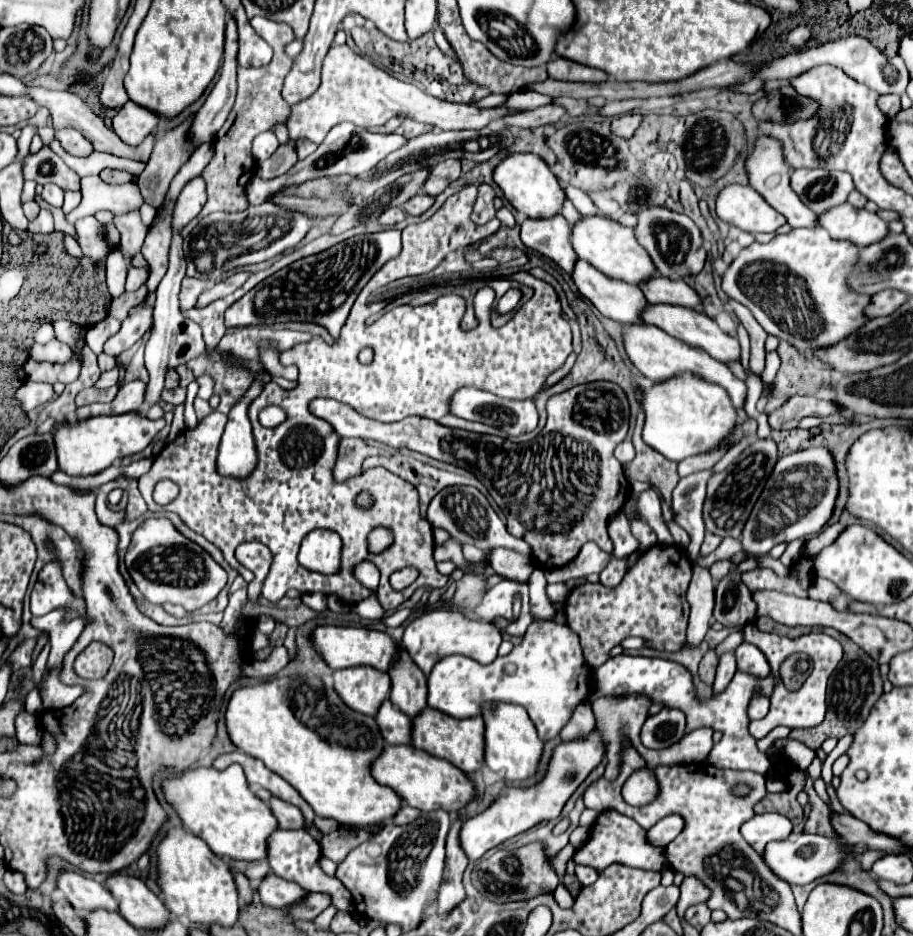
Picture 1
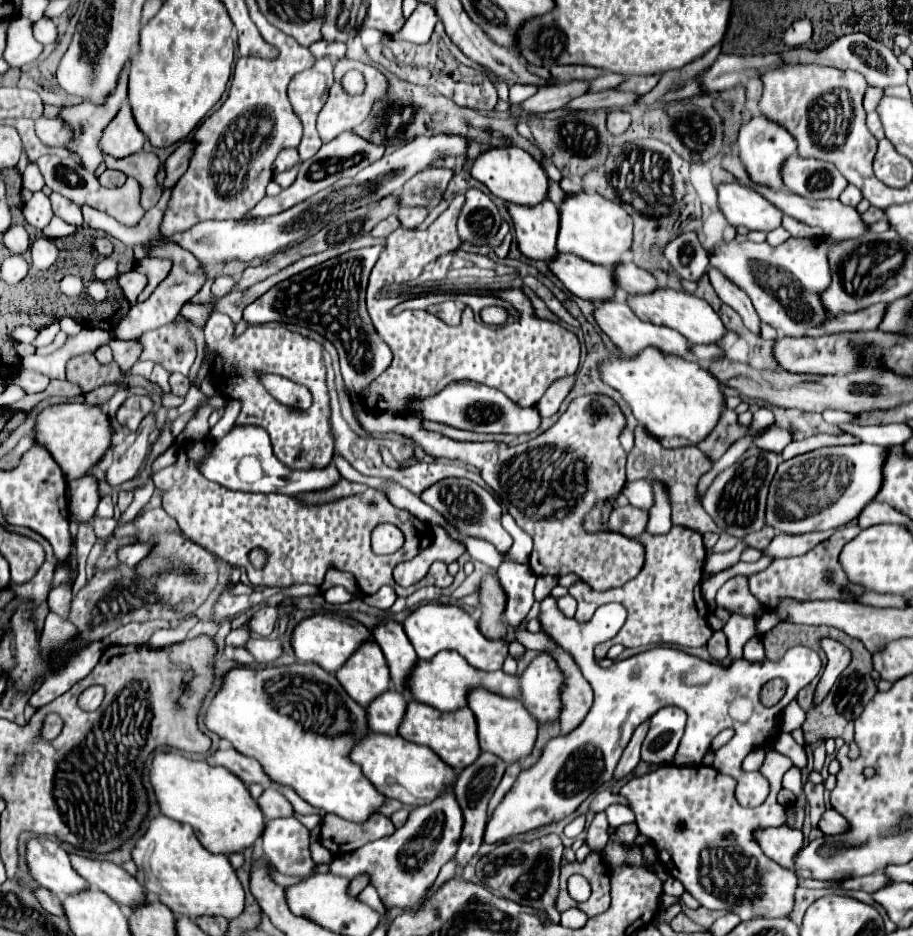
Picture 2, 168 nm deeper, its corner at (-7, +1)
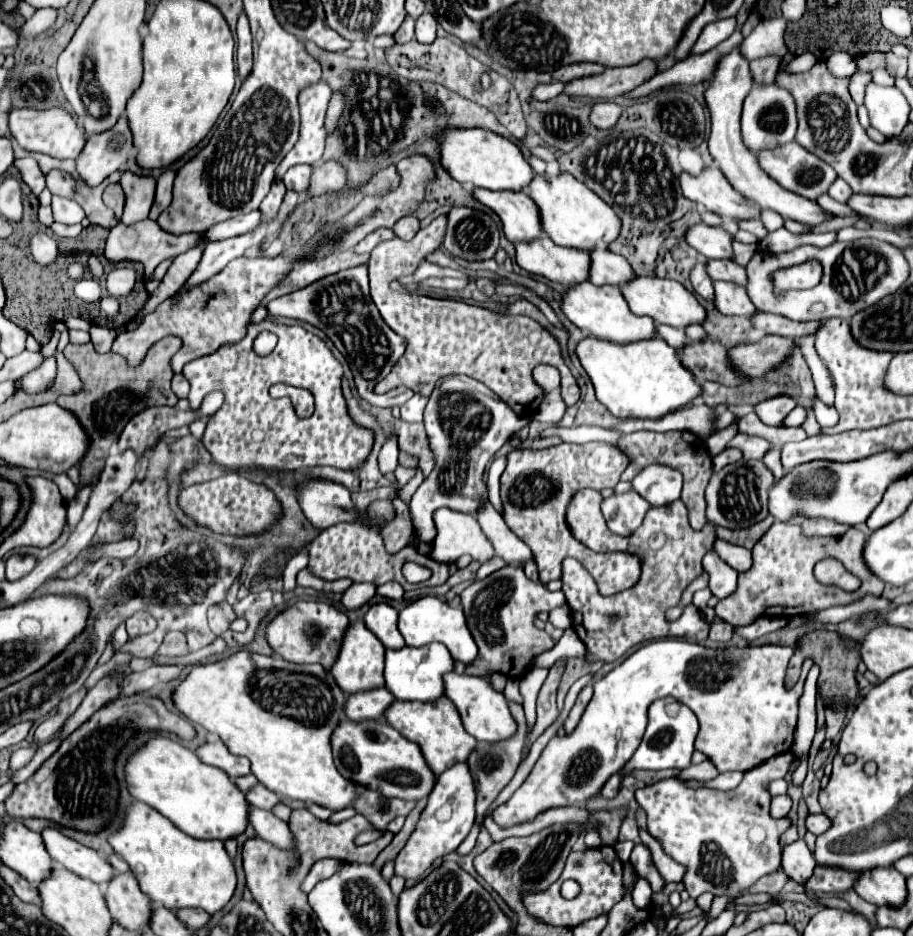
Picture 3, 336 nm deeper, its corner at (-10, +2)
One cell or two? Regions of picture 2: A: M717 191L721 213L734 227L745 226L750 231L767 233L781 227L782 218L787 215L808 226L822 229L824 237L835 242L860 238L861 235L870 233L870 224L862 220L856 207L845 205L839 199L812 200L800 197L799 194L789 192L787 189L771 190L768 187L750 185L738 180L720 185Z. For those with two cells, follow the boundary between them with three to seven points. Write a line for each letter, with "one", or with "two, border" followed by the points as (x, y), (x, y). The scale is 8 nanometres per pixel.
A: two, border (752, 185), (768, 200), (784, 214)

